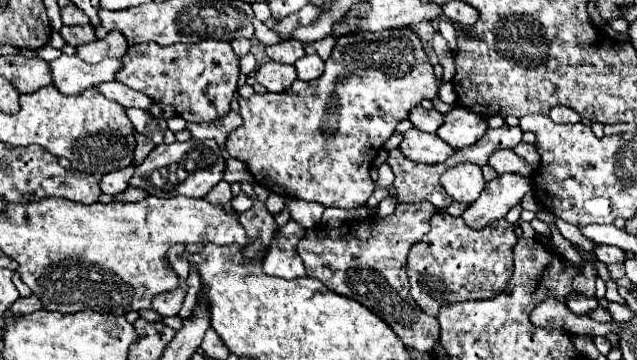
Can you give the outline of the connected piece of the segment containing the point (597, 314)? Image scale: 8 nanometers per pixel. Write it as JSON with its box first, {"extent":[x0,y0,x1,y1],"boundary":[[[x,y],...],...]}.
{"extent":[588,307,614,325],"boundary":[[[602,307],[592,309],[592,311],[588,313],[588,317],[590,317],[592,321],[596,321],[596,323],[604,323],[604,325],[612,325],[612,323],[614,323],[612,315],[610,315],[606,309],[602,309]]]}

